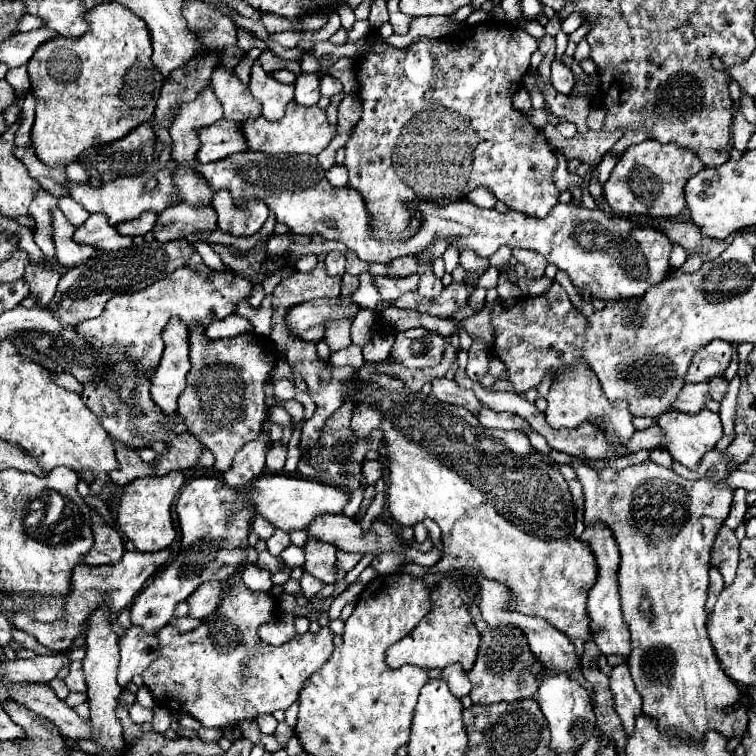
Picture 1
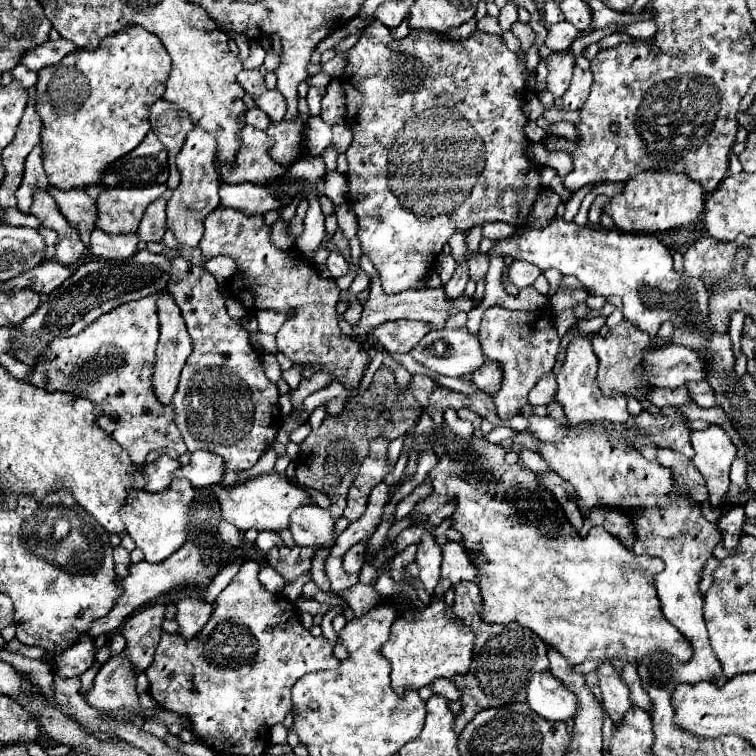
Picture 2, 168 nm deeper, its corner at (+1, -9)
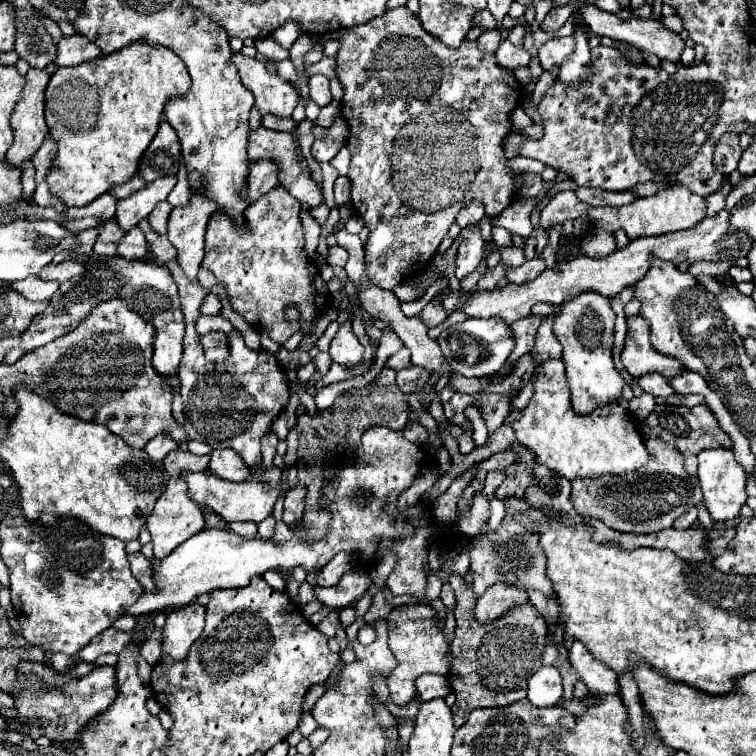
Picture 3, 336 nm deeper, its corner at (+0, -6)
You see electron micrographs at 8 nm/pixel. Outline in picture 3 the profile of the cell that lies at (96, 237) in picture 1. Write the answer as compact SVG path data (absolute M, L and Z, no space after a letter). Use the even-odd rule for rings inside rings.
M134 226L130 232L124 234L122 242L118 244L118 256L126 258L126 260L144 260L150 256L146 238L138 226Z

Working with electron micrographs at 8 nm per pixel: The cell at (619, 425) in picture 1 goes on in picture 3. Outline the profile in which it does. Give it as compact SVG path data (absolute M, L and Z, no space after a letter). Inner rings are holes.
M594 292L578 294L570 302L564 302L554 318L554 336L562 344L562 360L566 364L566 378L572 392L572 408L578 414L590 414L596 408L618 400L624 378L614 368L614 320L616 314L610 306L610 298Z

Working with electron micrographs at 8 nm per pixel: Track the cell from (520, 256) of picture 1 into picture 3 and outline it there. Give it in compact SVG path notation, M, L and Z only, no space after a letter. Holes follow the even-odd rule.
M534 258L534 260L528 260L524 262L522 266L518 268L508 268L506 270L506 278L508 278L508 284L526 284L530 280L534 280L542 270L546 268L544 260L542 258Z

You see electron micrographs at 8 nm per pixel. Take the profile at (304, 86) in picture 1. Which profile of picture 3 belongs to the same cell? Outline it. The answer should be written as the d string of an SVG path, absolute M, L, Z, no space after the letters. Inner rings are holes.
M322 74L310 76L310 98L312 98L318 106L326 106L326 104L332 102L330 82L328 82L326 76L322 76Z

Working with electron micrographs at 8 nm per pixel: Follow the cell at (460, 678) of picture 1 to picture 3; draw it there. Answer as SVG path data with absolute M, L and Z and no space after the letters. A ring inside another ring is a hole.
M426 674L422 678L418 678L416 682L416 698L420 702L426 702L426 700L432 700L432 698L444 698L446 694L450 694L450 684L448 684L448 678L446 676L438 676L438 674Z

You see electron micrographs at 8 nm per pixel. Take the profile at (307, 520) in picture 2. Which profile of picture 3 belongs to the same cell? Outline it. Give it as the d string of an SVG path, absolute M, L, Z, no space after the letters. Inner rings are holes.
M296 484L286 490L286 500L284 500L284 522L286 524L294 524L302 520L304 496L306 496L306 488L302 484Z

